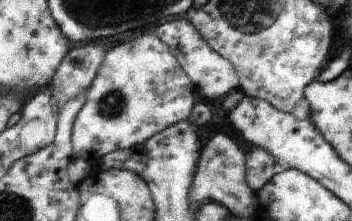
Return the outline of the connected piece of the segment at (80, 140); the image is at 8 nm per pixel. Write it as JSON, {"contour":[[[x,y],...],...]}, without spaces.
{"contour":[[[148,34],[122,42],[105,52],[104,64],[74,118],[72,158],[87,161],[116,150],[136,148],[162,130],[186,121],[194,102],[193,80],[184,74],[162,39]]]}

